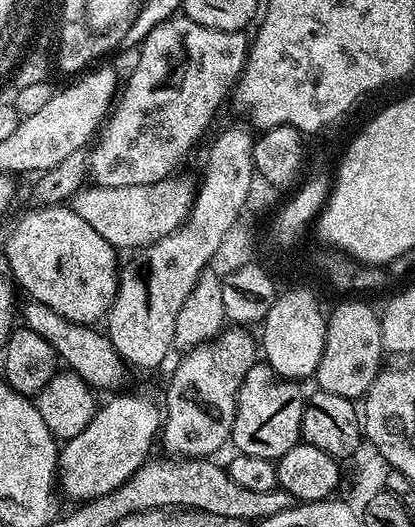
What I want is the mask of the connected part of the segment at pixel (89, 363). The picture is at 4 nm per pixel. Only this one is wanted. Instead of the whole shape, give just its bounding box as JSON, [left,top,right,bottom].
[21,301,128,393]

